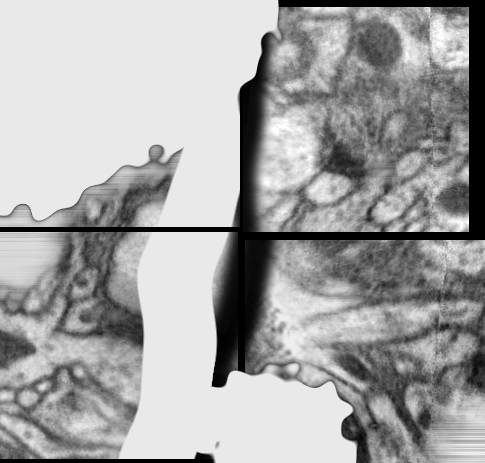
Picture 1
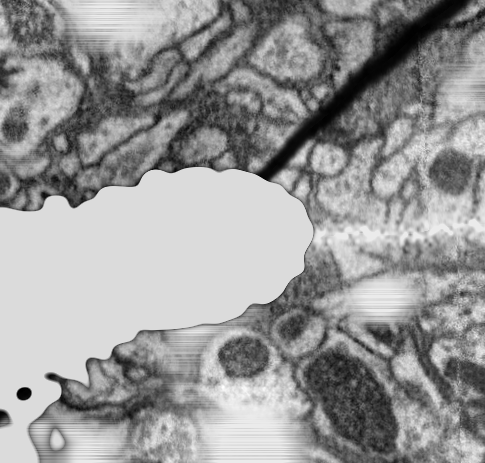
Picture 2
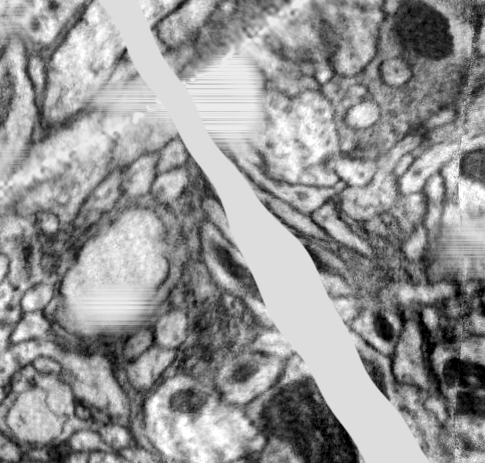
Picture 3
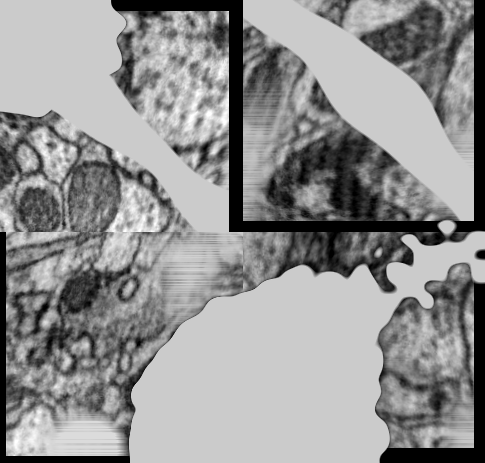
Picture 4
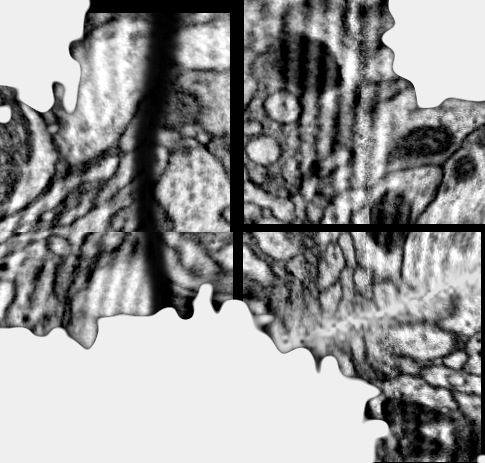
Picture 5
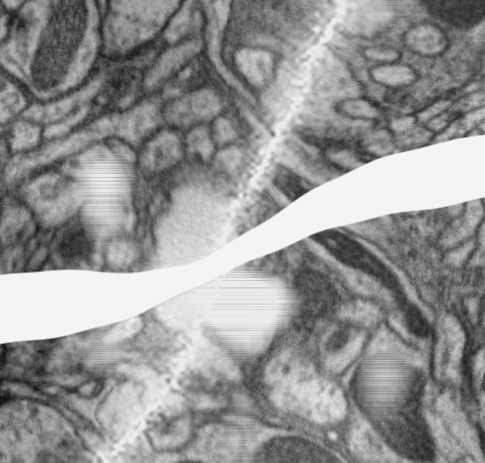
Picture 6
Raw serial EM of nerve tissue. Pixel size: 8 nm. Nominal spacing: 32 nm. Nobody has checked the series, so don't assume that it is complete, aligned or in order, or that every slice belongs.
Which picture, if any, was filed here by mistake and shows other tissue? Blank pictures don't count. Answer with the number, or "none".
4

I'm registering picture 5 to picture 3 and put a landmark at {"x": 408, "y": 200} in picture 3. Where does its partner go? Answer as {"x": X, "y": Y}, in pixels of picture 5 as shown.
{"x": 327, "y": 249}

